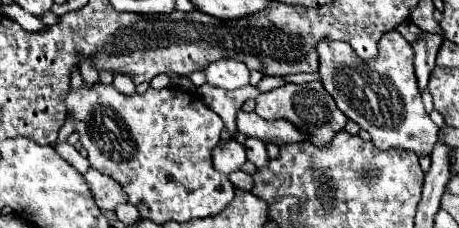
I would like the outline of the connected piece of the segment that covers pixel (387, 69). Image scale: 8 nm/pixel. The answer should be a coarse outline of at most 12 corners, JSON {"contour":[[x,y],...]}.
{"contour":[[398,32],[374,60],[320,40],[318,74],[378,150],[432,152],[426,114]]}

